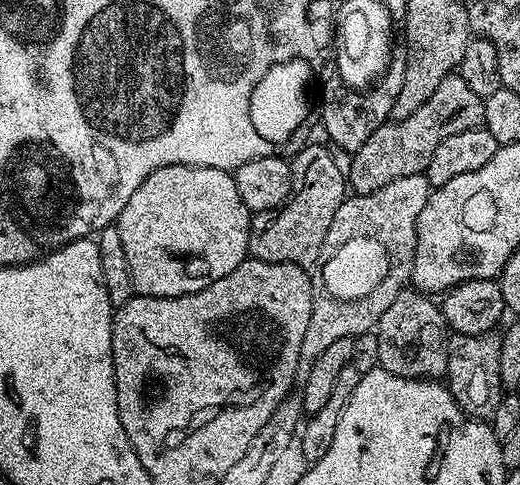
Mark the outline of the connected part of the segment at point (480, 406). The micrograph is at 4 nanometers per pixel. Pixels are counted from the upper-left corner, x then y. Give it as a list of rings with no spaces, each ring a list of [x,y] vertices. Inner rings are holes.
[[[496,332],[453,333],[447,347],[447,371],[445,377],[451,395],[468,417],[491,419],[499,399],[503,395],[503,386],[499,379],[500,336]]]

